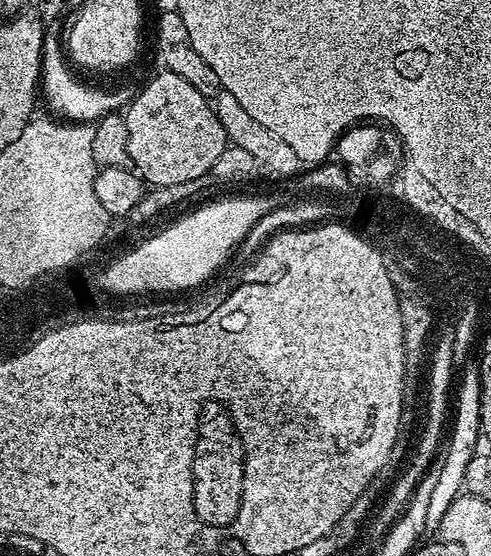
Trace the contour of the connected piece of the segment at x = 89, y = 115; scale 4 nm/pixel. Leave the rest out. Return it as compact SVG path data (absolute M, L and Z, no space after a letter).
M50 24L44 33L43 55L41 56L41 84L39 86L42 100L53 111L54 116L66 122L95 123L110 113L118 112L132 101L133 91L121 87L118 91L105 91L99 87L91 87L71 73L68 58L63 46L63 31Z

